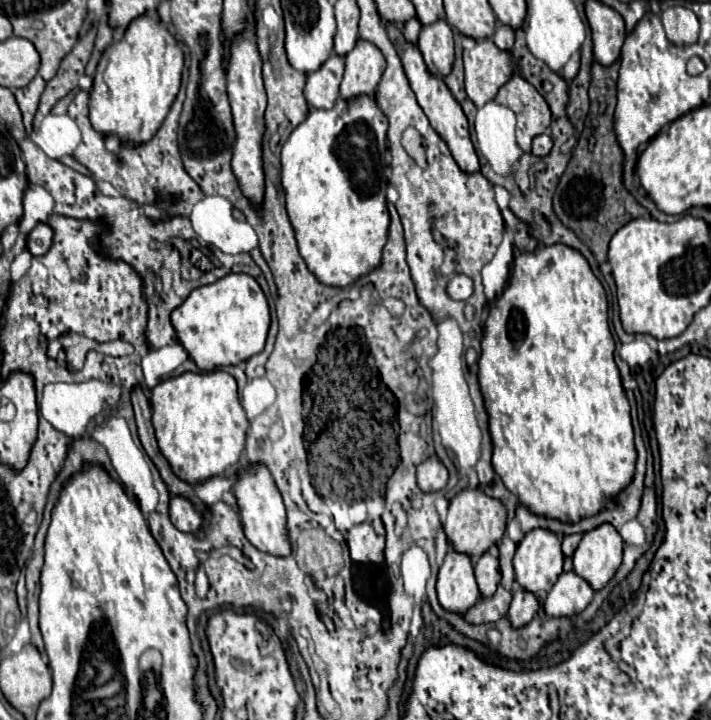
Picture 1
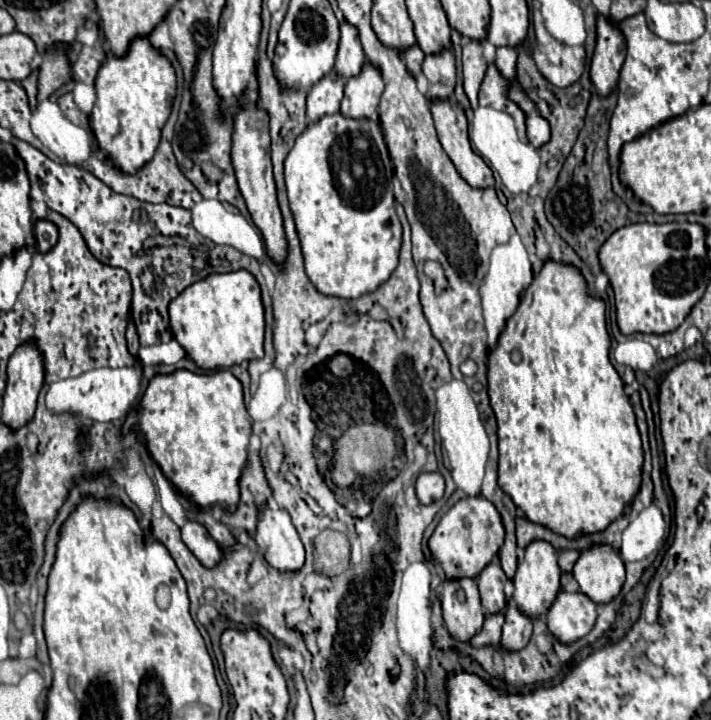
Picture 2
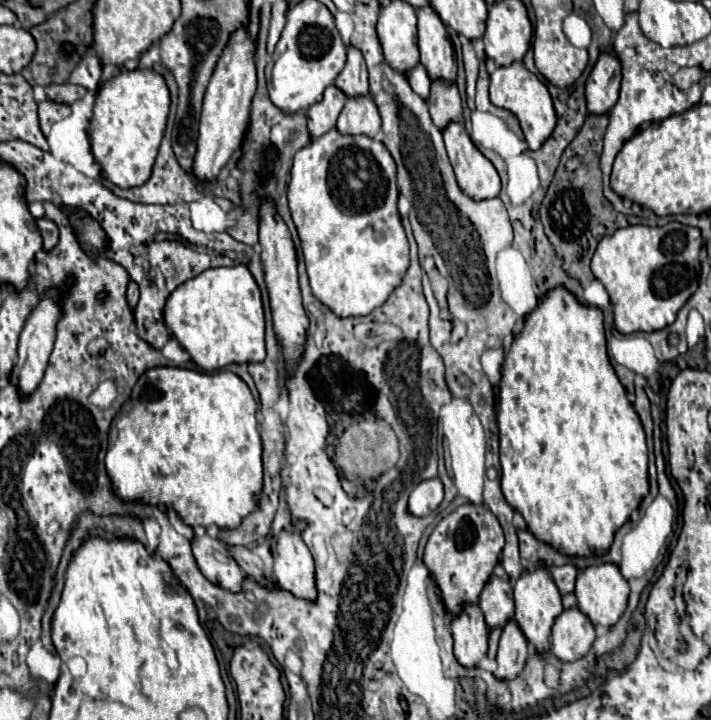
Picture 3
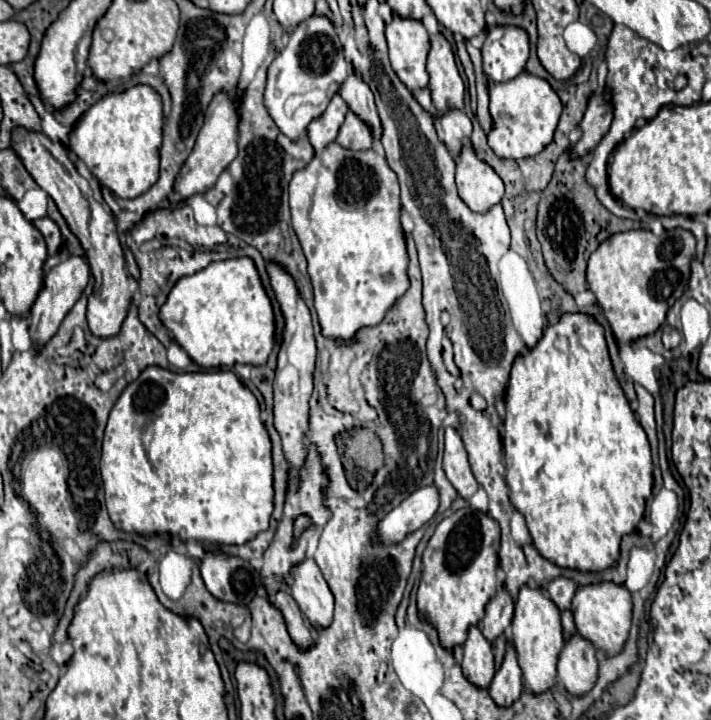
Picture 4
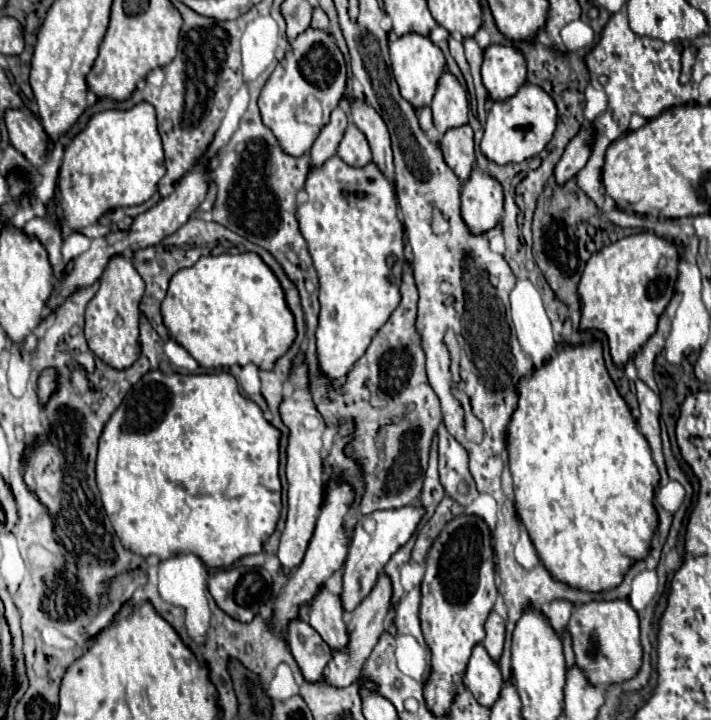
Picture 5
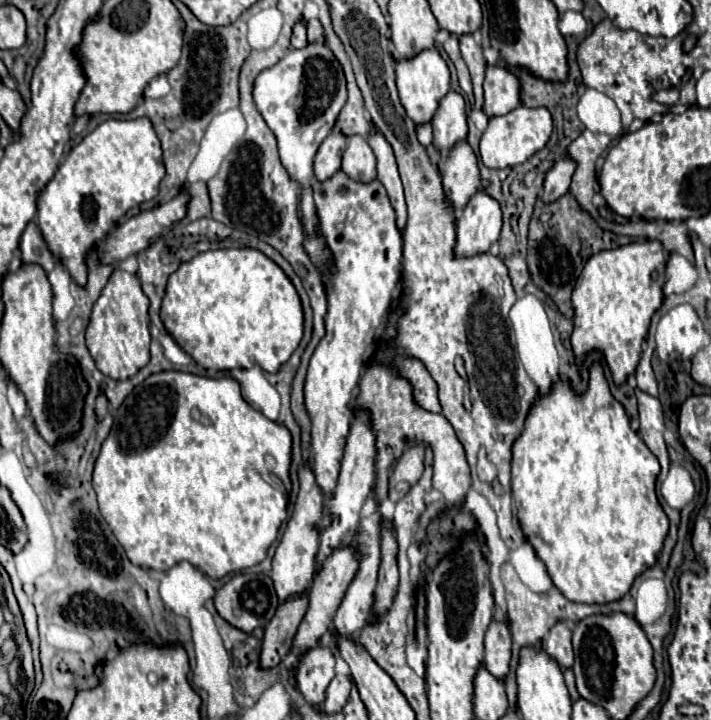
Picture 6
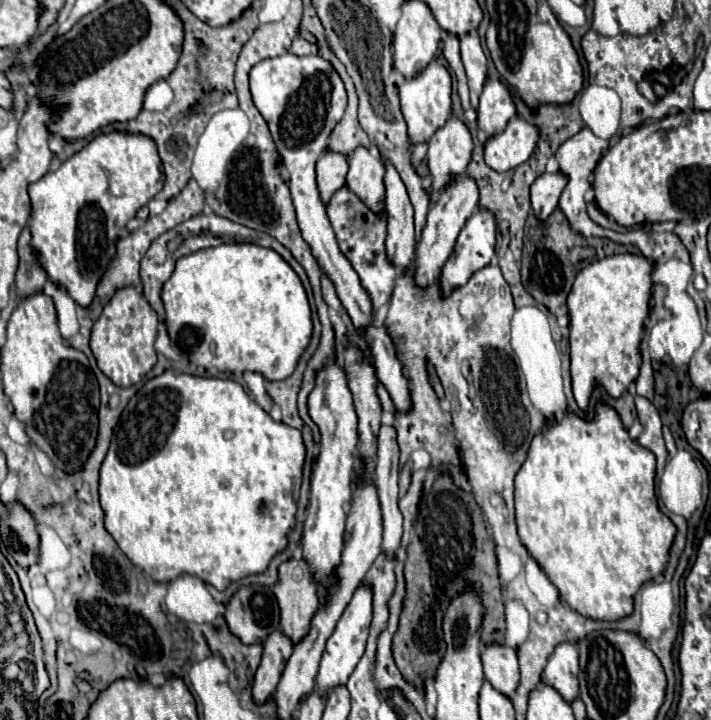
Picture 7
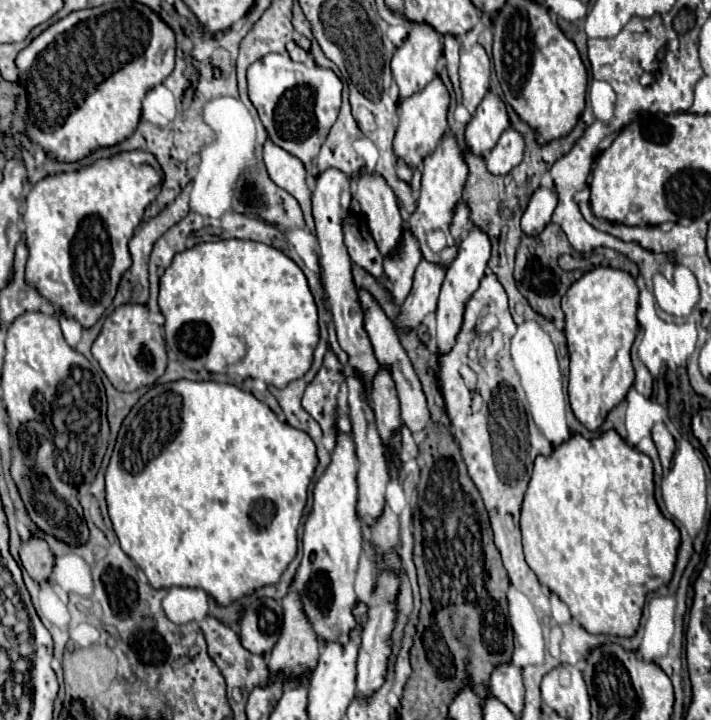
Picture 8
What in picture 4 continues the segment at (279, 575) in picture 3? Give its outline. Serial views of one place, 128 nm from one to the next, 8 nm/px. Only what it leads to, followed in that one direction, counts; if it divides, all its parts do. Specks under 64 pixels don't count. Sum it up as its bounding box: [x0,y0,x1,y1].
[288,558,332,626]

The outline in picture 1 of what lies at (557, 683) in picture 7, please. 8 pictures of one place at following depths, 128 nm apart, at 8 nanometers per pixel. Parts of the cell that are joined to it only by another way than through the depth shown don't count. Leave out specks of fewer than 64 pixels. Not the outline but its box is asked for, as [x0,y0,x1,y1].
[562,534,582,556]

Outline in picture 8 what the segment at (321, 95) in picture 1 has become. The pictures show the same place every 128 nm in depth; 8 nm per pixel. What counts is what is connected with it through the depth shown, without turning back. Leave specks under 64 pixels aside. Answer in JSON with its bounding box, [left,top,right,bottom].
[312,168,380,398]

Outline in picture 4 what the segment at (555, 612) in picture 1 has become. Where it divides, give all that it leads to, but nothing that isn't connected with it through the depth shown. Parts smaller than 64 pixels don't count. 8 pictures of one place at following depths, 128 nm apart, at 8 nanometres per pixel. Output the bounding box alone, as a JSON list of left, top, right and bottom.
[558,632,598,696]

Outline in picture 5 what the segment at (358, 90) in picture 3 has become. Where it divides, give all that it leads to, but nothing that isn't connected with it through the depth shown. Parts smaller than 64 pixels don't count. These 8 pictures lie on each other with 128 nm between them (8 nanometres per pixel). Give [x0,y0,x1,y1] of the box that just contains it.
[348,98,394,182]

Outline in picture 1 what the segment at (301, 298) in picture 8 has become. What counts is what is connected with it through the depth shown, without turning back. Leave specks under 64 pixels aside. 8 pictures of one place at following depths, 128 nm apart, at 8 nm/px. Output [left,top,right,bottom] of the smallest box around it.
[172,274,270,370]

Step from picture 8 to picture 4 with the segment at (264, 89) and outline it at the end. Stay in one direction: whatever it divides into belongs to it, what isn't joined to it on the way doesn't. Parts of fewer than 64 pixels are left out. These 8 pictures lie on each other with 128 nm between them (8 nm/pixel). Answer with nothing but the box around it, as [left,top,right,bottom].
[264,14,348,140]

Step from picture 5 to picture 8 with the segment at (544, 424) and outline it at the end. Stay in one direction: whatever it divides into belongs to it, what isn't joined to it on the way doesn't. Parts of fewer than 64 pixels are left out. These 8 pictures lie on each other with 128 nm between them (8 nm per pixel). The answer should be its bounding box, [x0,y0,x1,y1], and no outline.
[520,430,680,636]

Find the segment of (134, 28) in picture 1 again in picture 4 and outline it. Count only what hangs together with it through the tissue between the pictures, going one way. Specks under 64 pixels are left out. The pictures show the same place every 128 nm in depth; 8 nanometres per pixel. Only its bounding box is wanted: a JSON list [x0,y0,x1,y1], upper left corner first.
[70,84,162,198]

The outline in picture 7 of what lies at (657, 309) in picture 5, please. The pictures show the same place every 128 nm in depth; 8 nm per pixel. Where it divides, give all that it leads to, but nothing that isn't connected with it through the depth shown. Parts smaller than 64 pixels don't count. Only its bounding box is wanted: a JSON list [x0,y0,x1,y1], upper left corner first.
[568,254,654,408]

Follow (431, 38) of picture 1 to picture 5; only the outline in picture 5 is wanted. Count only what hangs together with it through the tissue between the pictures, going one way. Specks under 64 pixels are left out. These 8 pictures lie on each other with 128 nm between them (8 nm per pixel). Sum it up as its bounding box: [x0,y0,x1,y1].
[440,124,476,180]

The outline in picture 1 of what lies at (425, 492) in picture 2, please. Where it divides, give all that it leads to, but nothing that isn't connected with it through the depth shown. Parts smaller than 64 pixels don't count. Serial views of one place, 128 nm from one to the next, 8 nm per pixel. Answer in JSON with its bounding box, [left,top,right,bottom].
[416,456,448,492]

